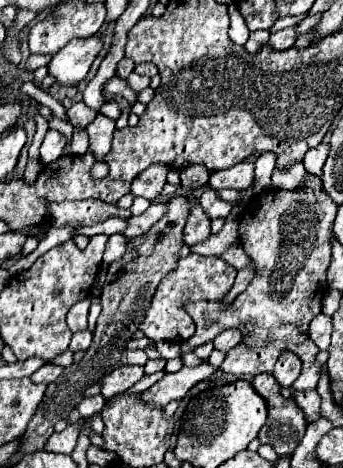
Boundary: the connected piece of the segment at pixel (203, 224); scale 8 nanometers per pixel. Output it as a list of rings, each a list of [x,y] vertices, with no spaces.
[[[199,204],[193,206],[191,212],[189,212],[189,218],[187,218],[187,224],[183,228],[183,242],[187,246],[193,246],[193,244],[199,244],[199,242],[207,240],[209,234],[211,234],[209,224],[211,224],[211,220],[203,212],[203,208]]]

